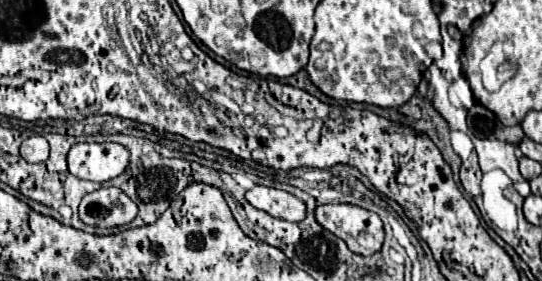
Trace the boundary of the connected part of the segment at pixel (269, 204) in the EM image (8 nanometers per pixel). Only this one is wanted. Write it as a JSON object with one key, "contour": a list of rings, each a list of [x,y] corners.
{"contour":[[[255,185],[253,189],[247,191],[247,201],[257,207],[267,211],[269,215],[285,221],[303,221],[307,215],[307,207],[301,199],[287,191],[279,191],[273,187],[263,187]]]}

